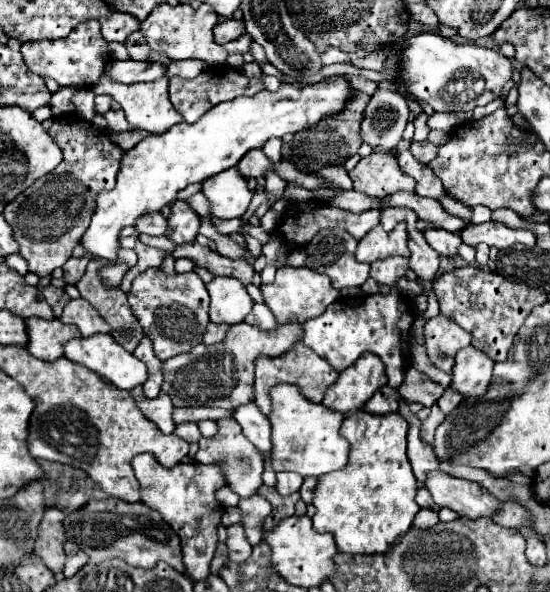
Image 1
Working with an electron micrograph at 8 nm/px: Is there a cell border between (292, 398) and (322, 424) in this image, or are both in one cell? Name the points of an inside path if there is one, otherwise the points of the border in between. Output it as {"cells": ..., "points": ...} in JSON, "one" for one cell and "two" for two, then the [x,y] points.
{"cells":"one","points":[[288,414]]}

